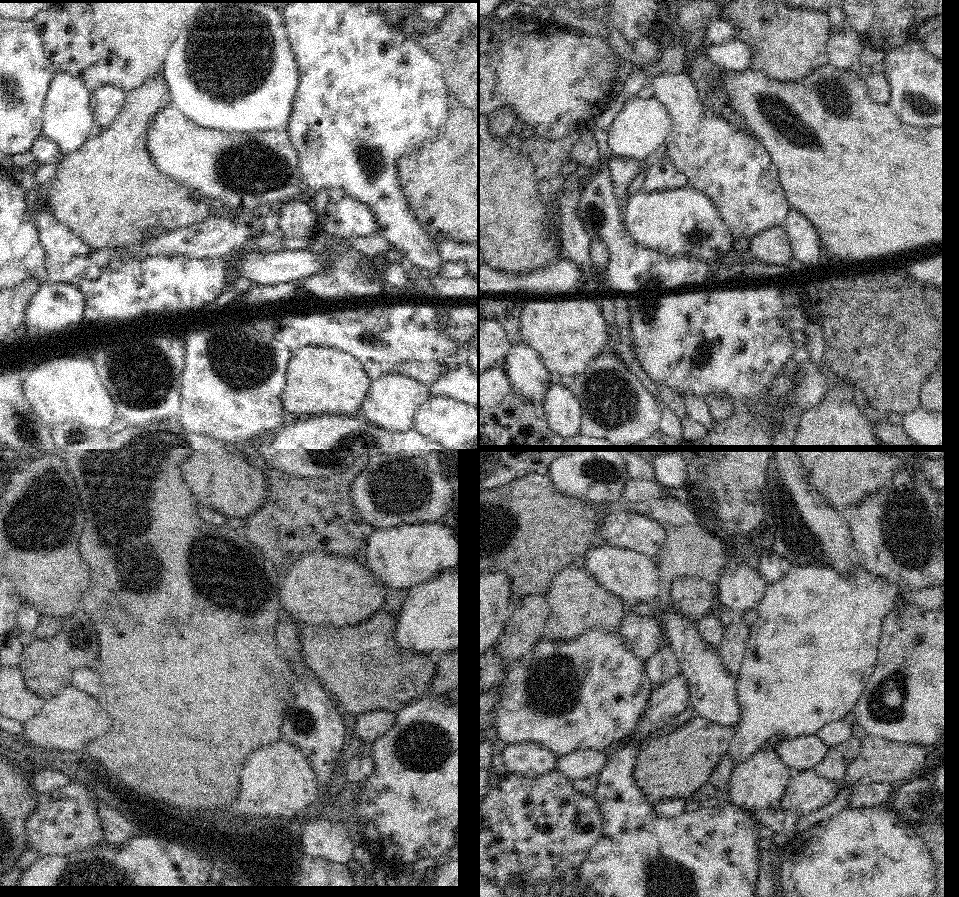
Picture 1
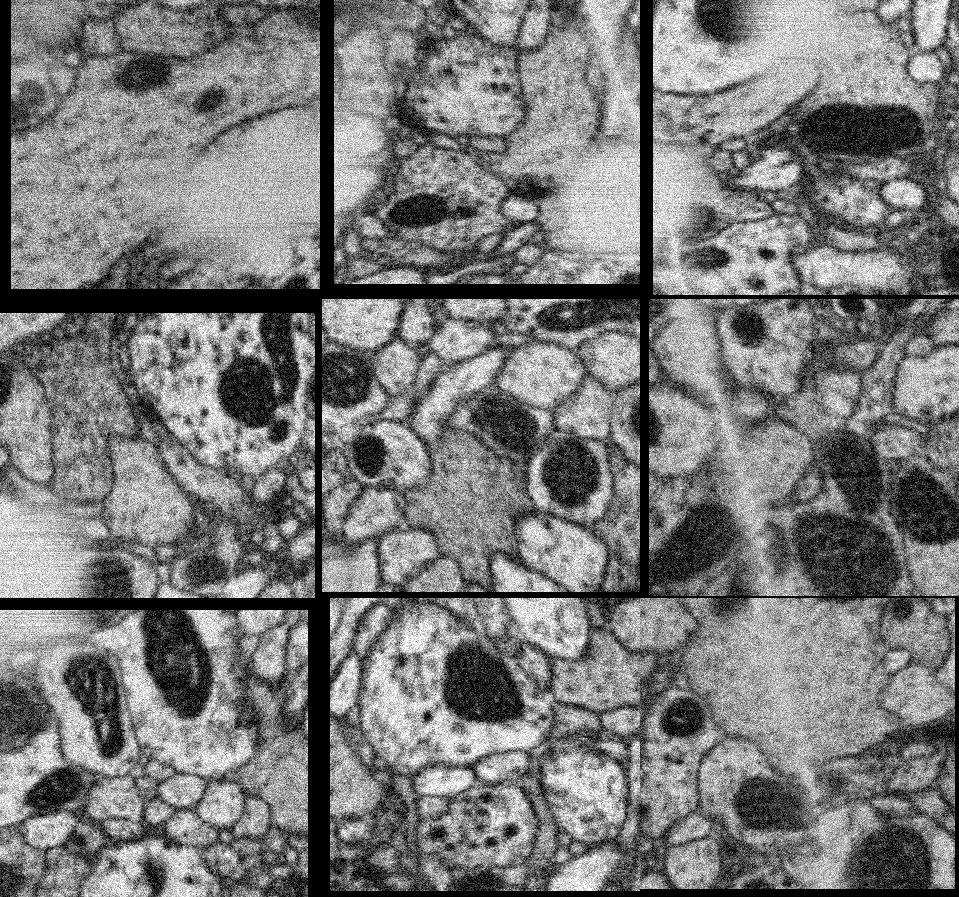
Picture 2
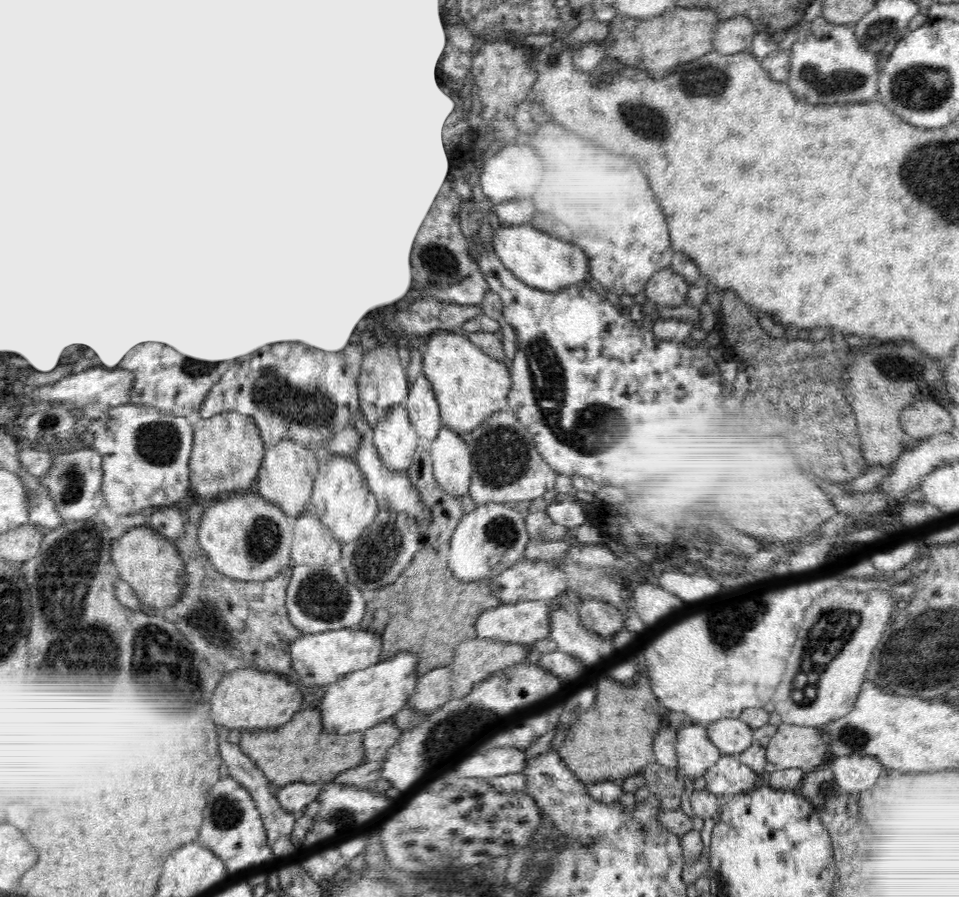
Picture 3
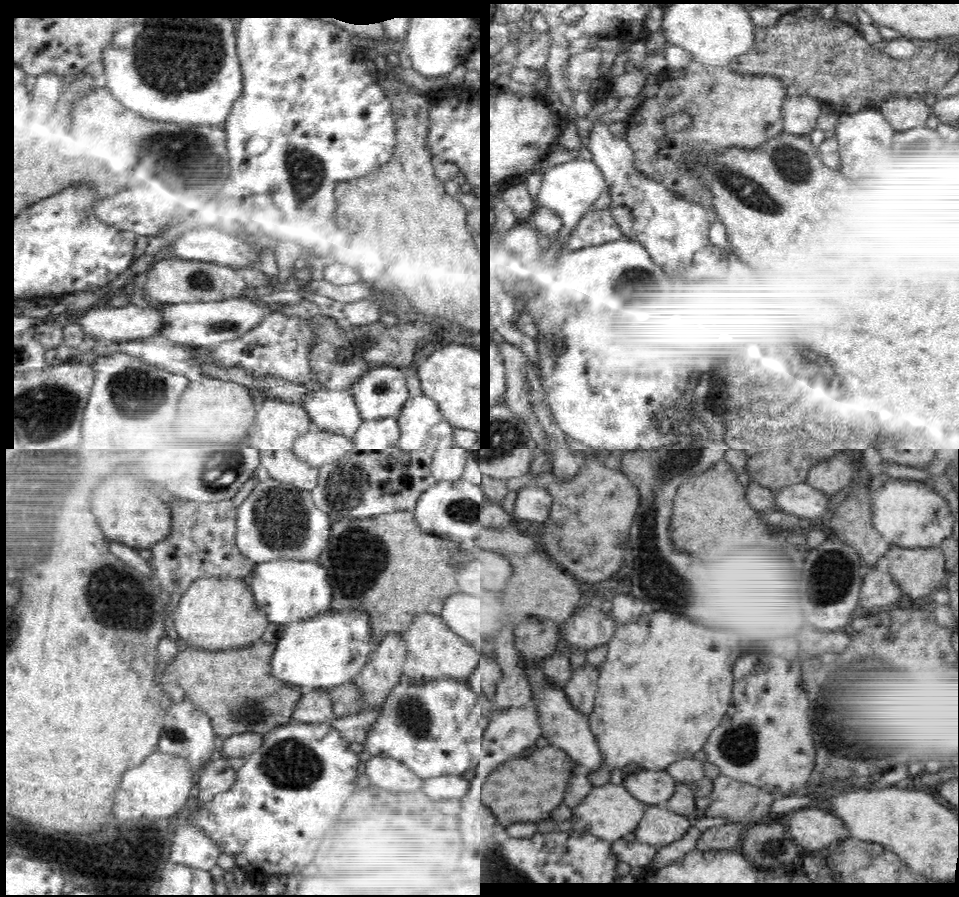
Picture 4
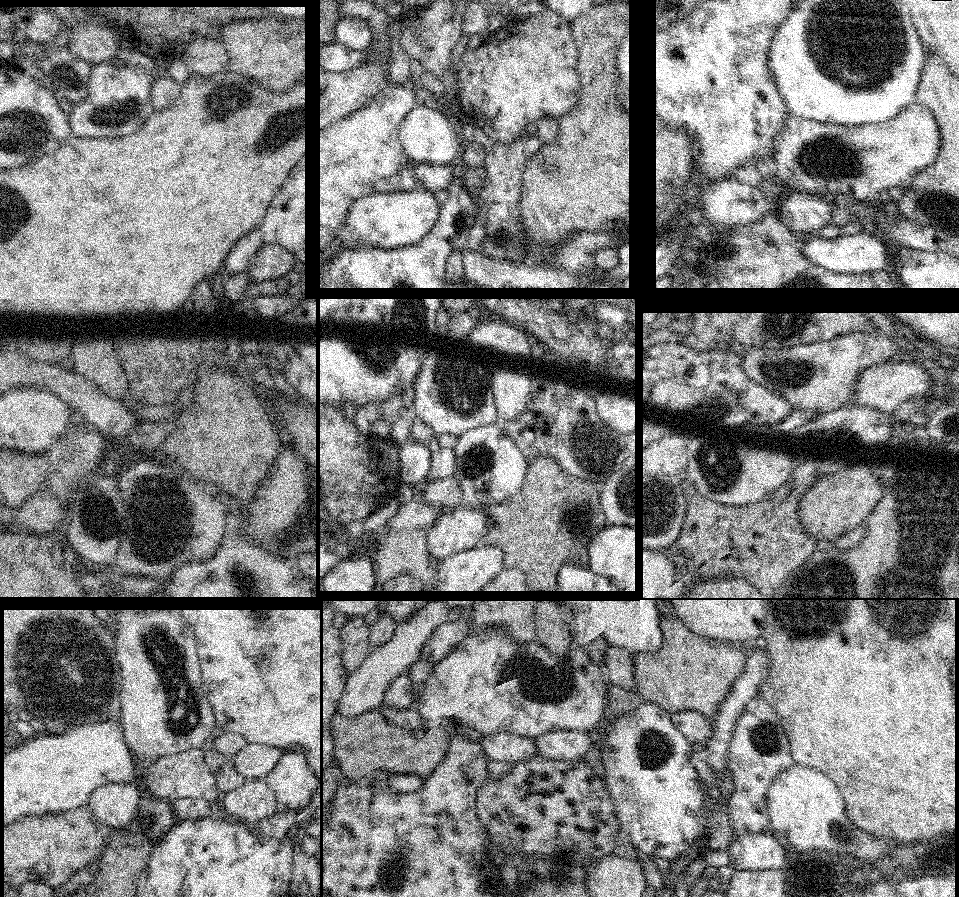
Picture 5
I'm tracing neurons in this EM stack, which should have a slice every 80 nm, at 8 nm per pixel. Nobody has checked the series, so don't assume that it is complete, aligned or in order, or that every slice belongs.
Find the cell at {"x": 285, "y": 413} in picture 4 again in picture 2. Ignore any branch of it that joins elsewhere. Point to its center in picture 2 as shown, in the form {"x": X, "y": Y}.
{"x": 619, "y": 358}

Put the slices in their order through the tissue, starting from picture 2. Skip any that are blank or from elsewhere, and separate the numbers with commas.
2, 3, 5, 1, 4

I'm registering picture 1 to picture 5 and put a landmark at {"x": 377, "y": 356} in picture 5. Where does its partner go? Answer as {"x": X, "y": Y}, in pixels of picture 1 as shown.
{"x": 691, "y": 383}

